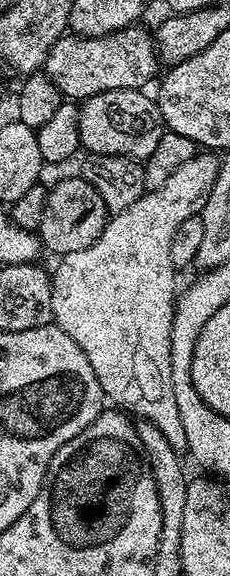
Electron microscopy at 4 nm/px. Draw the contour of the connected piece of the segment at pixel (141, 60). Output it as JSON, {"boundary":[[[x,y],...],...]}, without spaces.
{"boundary":[[[142,26],[121,29],[102,37],[65,34],[48,54],[44,75],[70,102],[81,102],[108,90],[145,89],[146,83],[159,75],[160,61],[153,35]]]}

